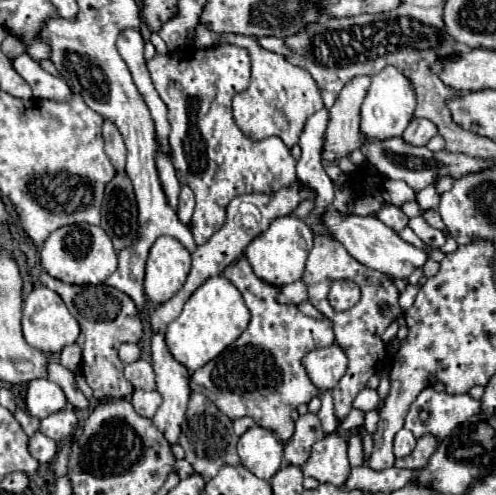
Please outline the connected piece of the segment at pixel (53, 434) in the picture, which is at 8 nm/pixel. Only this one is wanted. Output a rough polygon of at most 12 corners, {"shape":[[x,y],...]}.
{"shape":[[71,405],[41,419],[39,431],[53,441],[65,441],[77,427]]}

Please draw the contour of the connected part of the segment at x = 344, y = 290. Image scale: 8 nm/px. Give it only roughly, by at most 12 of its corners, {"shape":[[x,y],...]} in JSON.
{"shape":[[335,281],[328,294],[330,304],[343,311],[358,303],[358,285]]}

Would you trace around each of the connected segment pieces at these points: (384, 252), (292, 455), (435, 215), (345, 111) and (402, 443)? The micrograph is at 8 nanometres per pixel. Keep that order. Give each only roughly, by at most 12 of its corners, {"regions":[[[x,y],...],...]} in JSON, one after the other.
{"regions":[[[327,211],[321,219],[349,255],[407,279],[427,253],[377,217]],[[299,415],[285,443],[285,459],[303,465],[313,443],[323,439],[321,421]],[[436,210],[425,211],[423,217],[432,227],[449,236]],[[353,77],[329,109],[323,159],[361,147],[359,109],[371,77]],[[411,431],[395,435],[395,457],[407,457],[415,447]]]}

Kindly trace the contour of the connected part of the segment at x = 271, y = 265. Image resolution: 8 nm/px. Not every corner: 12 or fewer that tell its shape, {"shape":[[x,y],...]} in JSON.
{"shape":[[285,215],[247,245],[259,279],[301,279],[313,231]]}

